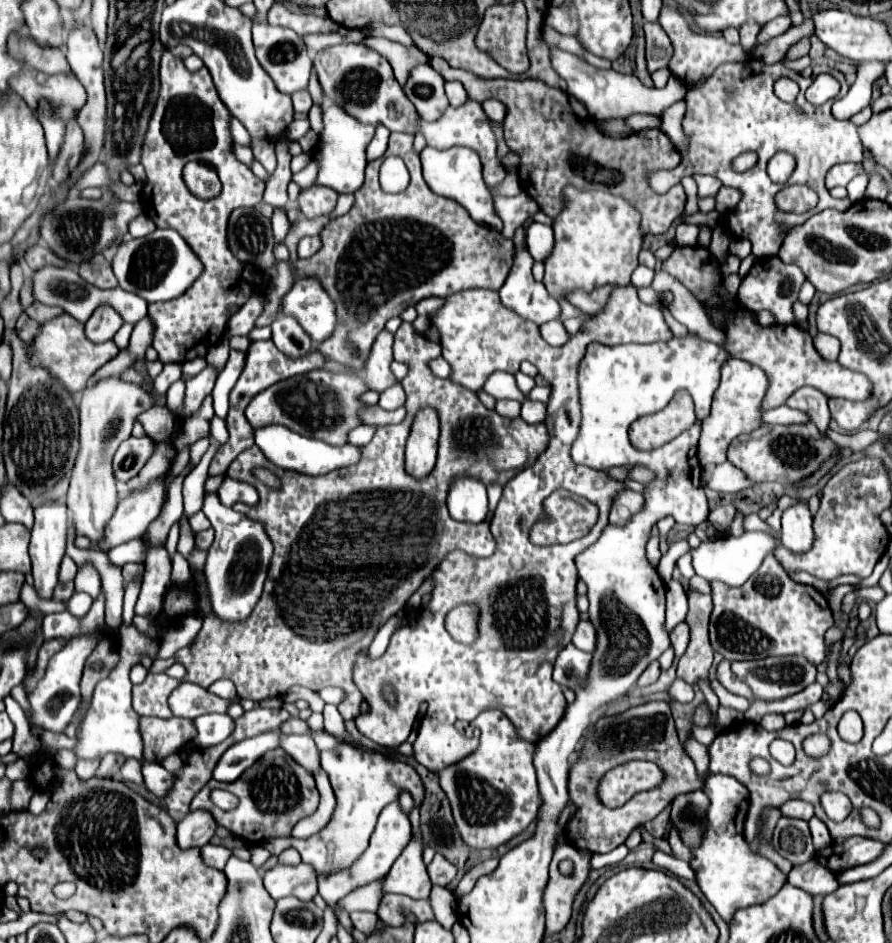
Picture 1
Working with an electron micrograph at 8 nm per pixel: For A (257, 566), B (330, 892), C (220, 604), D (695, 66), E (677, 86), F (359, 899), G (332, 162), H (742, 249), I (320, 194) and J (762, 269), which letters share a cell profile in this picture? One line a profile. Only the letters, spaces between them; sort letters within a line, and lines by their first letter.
A C
B
D
E
F
G
H
I
J

